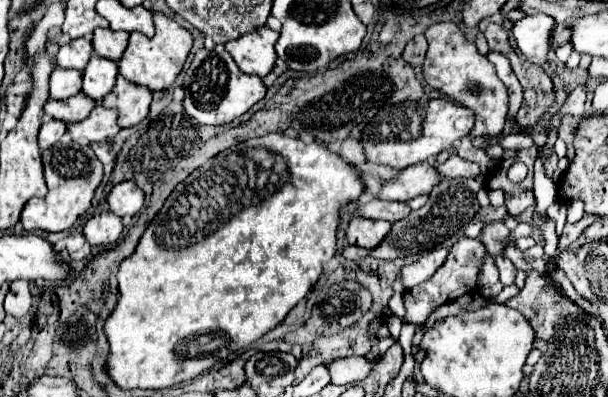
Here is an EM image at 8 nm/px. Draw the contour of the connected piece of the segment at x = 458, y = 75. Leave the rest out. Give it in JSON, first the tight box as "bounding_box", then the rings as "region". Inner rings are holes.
{"bounding_box":[421,23,507,159],"region":[[[435,23],[425,31],[425,37],[429,41],[427,57],[421,65],[423,79],[427,85],[445,97],[469,107],[475,111],[475,129],[473,133],[461,141],[459,155],[465,159],[473,159],[473,147],[471,147],[471,137],[479,135],[499,135],[505,125],[505,115],[507,115],[507,89],[503,81],[497,77],[495,67],[483,57],[475,43],[459,29],[457,23]]]}

